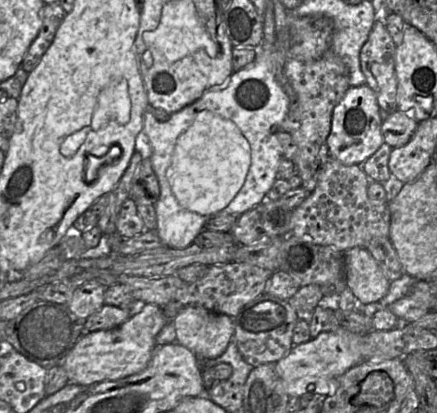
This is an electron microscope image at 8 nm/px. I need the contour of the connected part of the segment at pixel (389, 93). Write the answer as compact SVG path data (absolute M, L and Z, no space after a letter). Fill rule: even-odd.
M377 20L360 52L366 84L373 90L379 107L388 114L398 110L396 48L384 21Z

